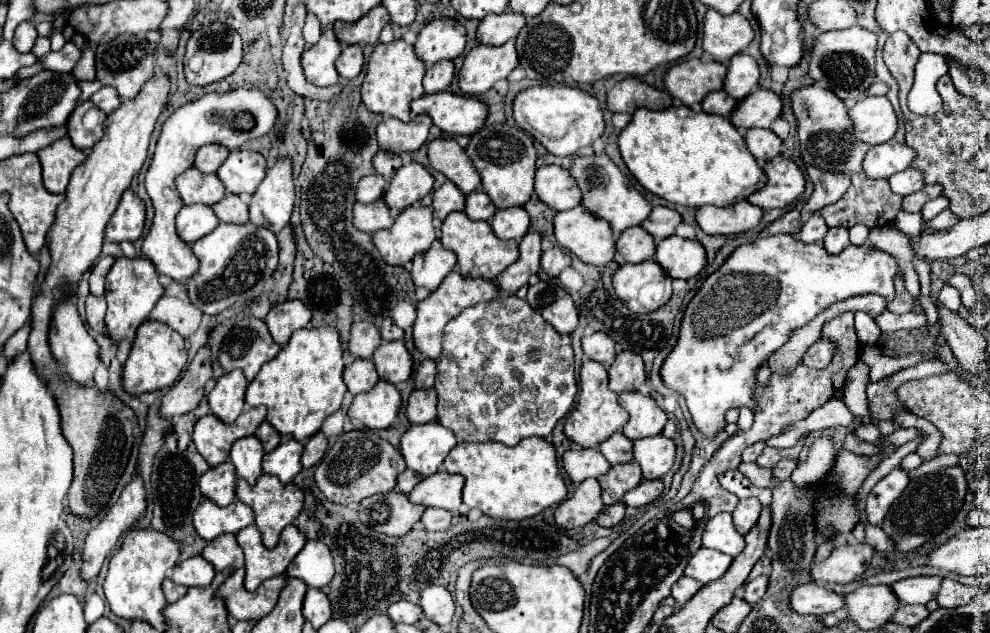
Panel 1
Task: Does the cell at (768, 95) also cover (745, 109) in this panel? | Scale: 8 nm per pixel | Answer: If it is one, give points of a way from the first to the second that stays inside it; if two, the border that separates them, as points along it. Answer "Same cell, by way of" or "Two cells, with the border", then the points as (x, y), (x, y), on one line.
Same cell, by way of (759, 109)

